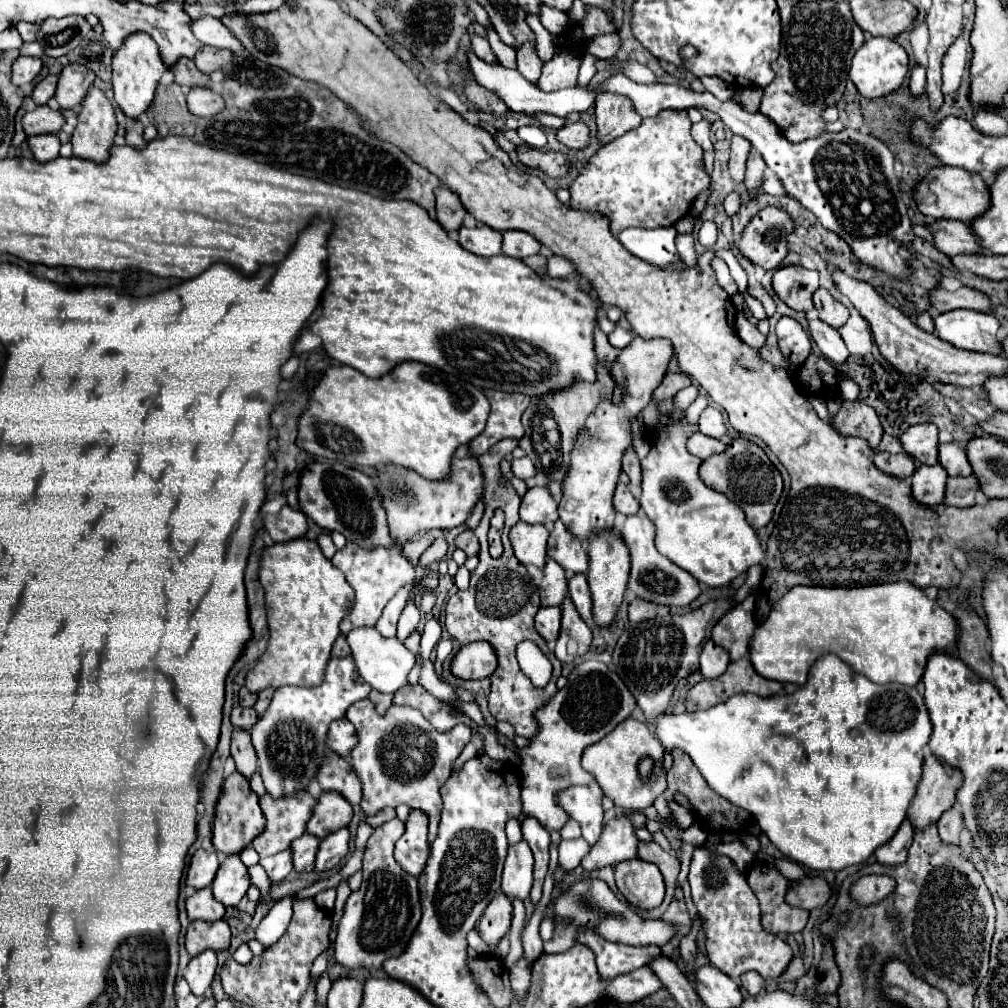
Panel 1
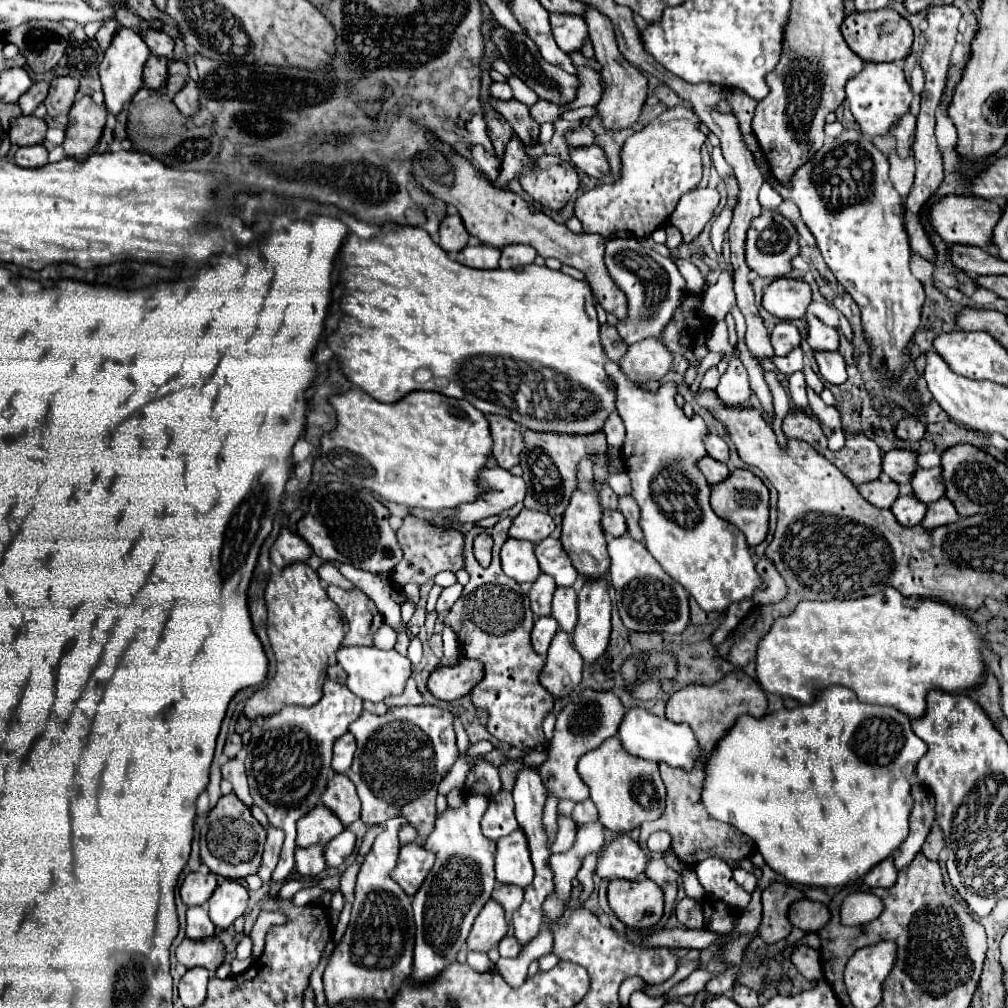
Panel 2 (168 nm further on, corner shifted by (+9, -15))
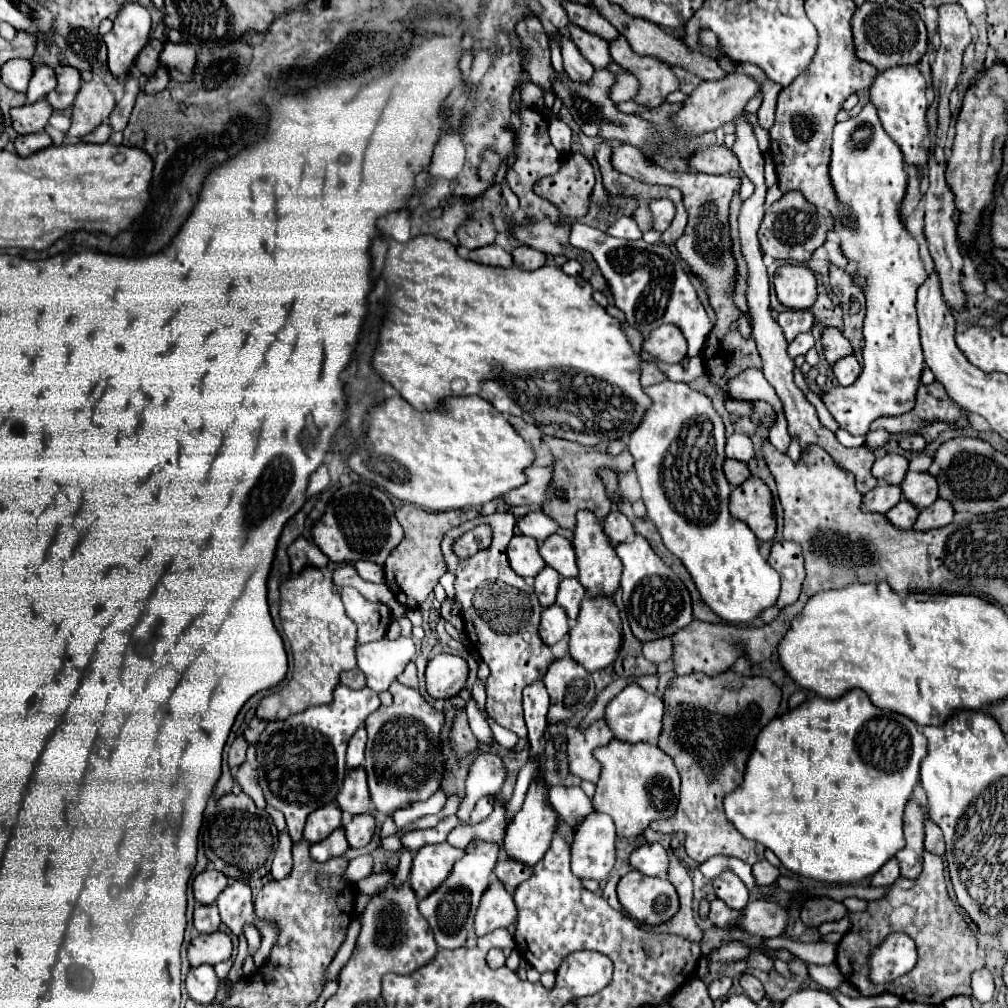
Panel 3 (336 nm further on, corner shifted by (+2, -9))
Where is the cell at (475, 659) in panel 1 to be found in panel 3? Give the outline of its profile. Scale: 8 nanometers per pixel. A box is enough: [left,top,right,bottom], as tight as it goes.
[426,653,468,699]

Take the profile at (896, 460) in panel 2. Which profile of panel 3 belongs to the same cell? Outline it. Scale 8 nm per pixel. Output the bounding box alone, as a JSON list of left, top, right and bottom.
[872,453,908,485]

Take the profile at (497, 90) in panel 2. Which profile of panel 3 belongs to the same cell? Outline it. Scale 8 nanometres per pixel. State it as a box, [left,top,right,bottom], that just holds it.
[506,107,562,223]

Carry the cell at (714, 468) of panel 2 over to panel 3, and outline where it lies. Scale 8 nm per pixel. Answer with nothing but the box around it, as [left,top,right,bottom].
[724,459,752,487]

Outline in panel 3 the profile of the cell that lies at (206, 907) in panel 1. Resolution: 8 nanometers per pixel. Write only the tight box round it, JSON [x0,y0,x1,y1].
[194,905,220,933]

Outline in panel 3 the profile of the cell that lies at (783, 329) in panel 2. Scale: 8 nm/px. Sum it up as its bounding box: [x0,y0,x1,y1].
[776,309,814,343]

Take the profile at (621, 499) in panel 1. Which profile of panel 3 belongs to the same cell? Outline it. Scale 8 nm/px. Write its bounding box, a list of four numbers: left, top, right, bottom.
[602,513,636,545]

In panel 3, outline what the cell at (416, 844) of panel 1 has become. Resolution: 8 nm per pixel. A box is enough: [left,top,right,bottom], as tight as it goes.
[410,843,464,899]

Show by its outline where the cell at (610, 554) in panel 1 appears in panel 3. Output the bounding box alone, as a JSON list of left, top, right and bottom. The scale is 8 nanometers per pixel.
[568,597,622,673]

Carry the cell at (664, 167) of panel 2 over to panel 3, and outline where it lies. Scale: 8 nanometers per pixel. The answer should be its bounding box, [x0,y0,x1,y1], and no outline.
[672,73,760,135]

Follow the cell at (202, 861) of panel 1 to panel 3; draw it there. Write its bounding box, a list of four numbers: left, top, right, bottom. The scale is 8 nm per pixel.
[192,869,228,905]

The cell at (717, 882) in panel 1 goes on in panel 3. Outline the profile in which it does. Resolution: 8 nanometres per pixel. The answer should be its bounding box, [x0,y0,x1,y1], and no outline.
[708,977,732,999]

